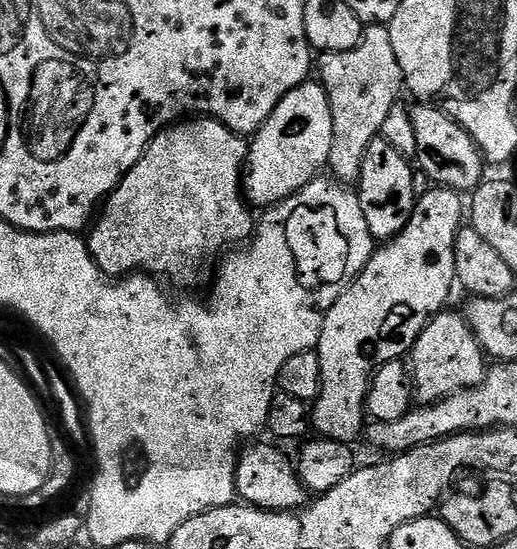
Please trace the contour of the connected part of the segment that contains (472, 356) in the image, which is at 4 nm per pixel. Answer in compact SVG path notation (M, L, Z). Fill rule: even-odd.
M447 313L434 315L409 351L409 378L413 383L413 394L423 404L439 402L451 394L481 384L489 369L484 348L471 331L466 317L462 313Z

